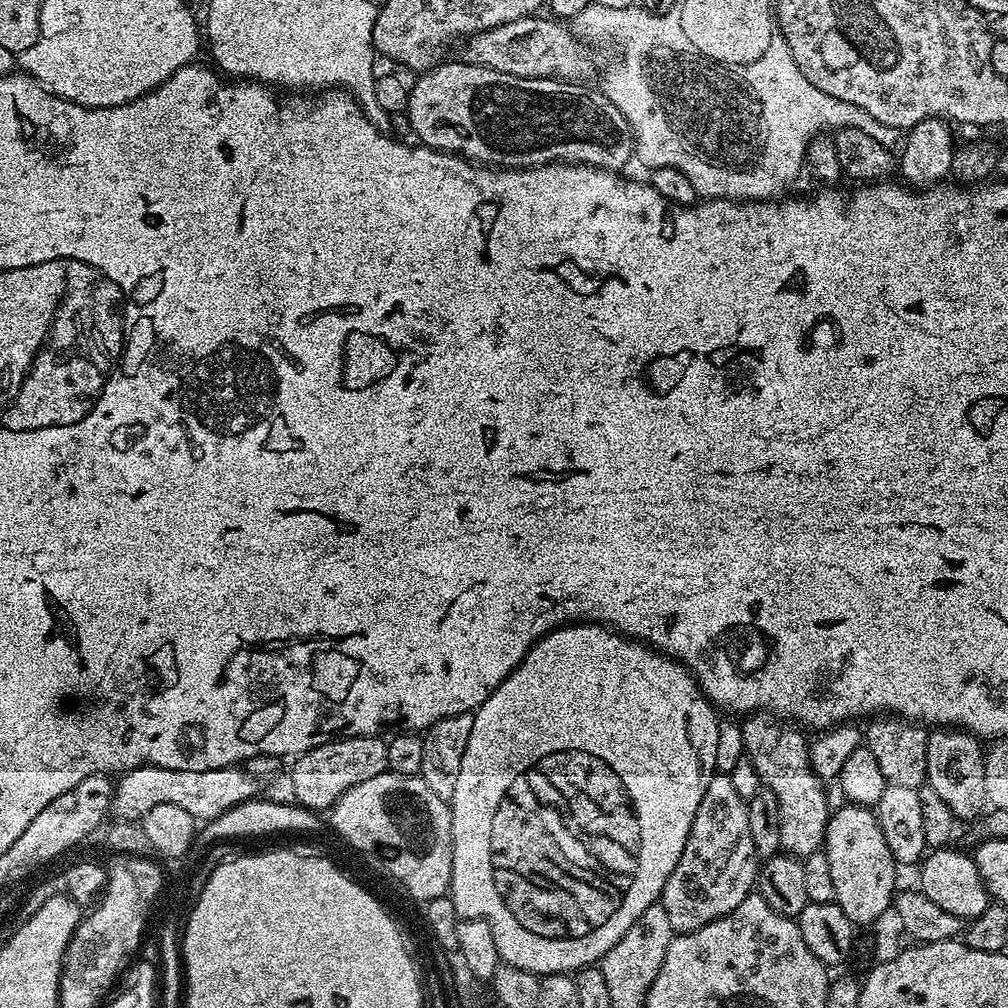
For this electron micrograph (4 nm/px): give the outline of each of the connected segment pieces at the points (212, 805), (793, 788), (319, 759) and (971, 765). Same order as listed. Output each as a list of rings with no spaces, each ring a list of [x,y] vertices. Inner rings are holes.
[[[144,764],[141,768],[135,768],[133,772],[123,773],[115,781],[110,812],[117,820],[140,822],[150,810],[154,810],[154,806],[179,806],[198,822],[209,822],[219,818],[231,807],[238,806],[239,803],[257,799],[256,783],[258,783],[257,777],[248,773],[244,766],[219,768],[218,770],[166,770],[162,766]]]
[[[752,714],[745,720],[748,721],[745,722],[744,729],[740,732],[741,738],[744,739],[742,752],[753,764],[761,785],[772,790],[774,798],[778,800],[778,826],[782,826],[781,849],[787,855],[797,858],[803,858],[821,851],[824,846],[824,835],[828,829],[830,807],[828,808],[828,796],[824,793],[825,781],[819,780],[810,766],[809,741],[804,740],[803,734],[805,735],[805,733],[799,727],[771,714]]]
[[[343,735],[322,746],[306,750],[291,761],[295,803],[317,814],[323,813],[323,808],[324,811],[331,809],[338,798],[350,790],[350,786],[358,786],[358,782],[366,782],[366,778],[374,778],[374,774],[388,771],[387,749],[387,743],[380,736]]]
[[[944,726],[939,730],[928,732],[926,746],[927,787],[932,788],[941,796],[942,802],[950,806],[957,821],[972,822],[985,811],[988,804],[986,794],[986,766],[984,758],[986,748],[971,732],[953,730]],[[984,808],[984,809],[983,809]]]

